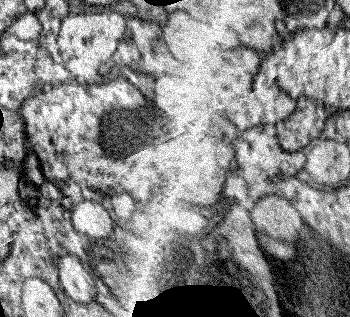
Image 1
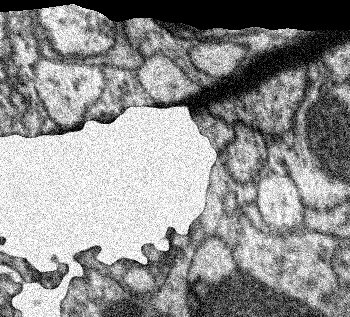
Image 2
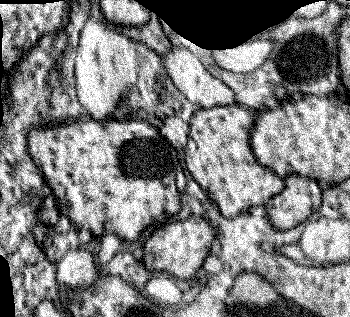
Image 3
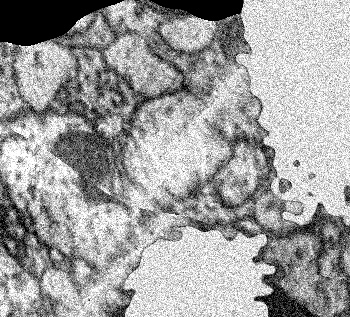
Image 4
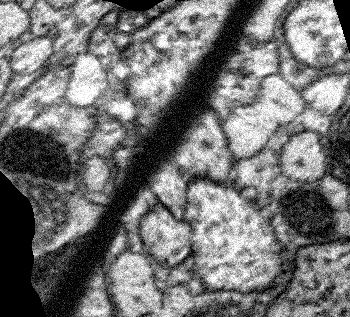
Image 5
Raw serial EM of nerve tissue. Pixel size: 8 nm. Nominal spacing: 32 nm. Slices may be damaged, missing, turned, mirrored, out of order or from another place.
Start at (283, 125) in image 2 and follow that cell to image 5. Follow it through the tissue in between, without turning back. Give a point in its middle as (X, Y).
(233, 247)

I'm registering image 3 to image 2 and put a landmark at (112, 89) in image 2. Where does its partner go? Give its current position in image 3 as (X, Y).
(146, 77)

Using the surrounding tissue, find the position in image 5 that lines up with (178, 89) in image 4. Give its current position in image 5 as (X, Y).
(234, 155)

